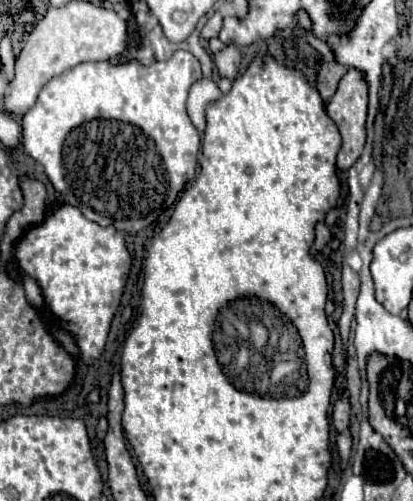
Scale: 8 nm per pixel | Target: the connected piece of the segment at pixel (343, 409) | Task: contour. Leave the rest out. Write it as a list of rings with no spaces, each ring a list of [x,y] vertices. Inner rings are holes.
[[[338,400],[334,404],[334,410],[332,410],[332,424],[334,424],[338,434],[348,430],[348,420],[350,420],[350,404]]]

